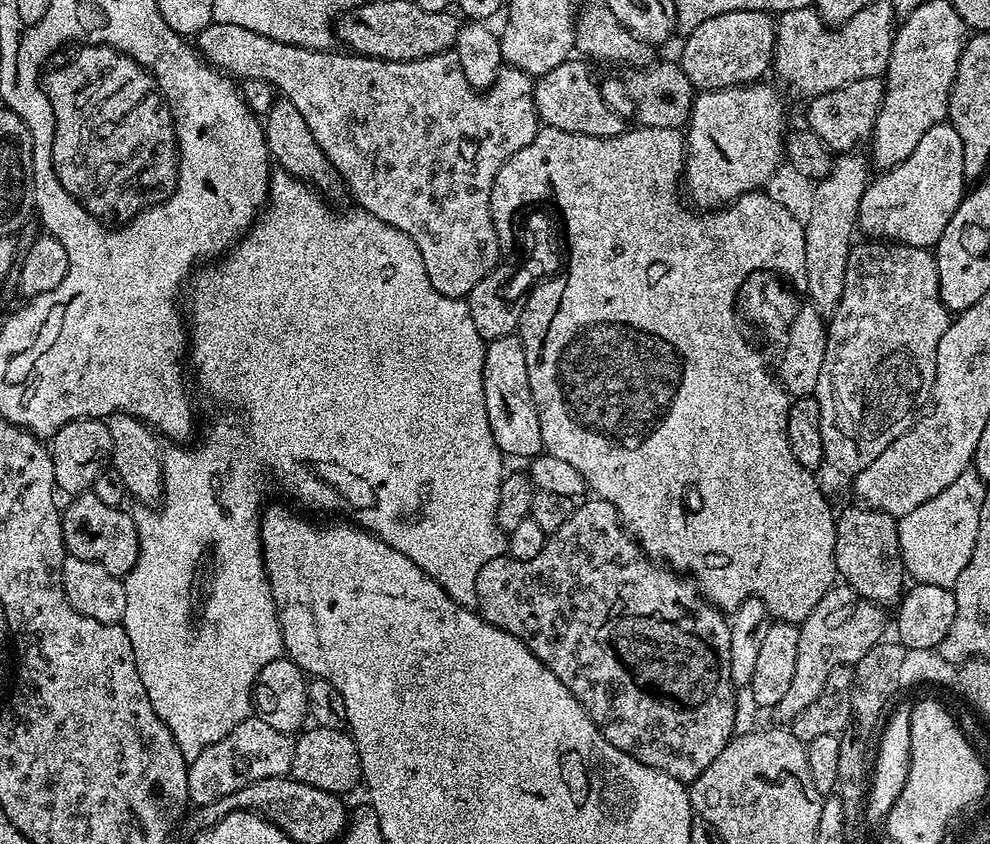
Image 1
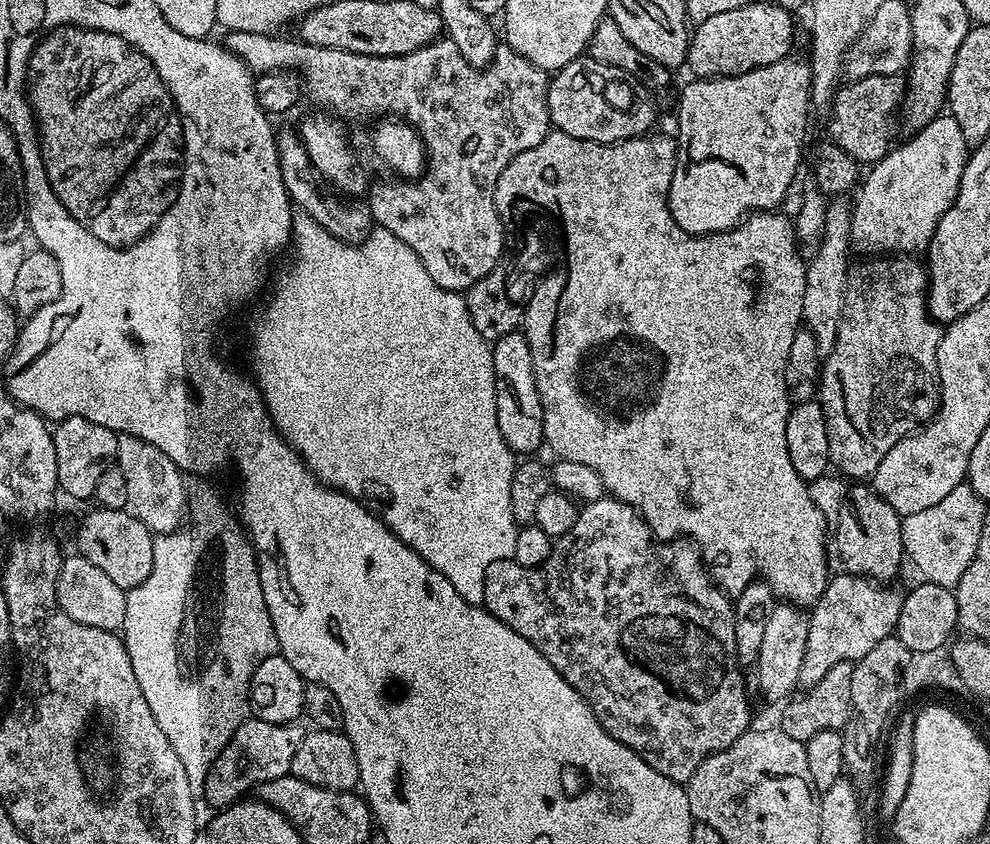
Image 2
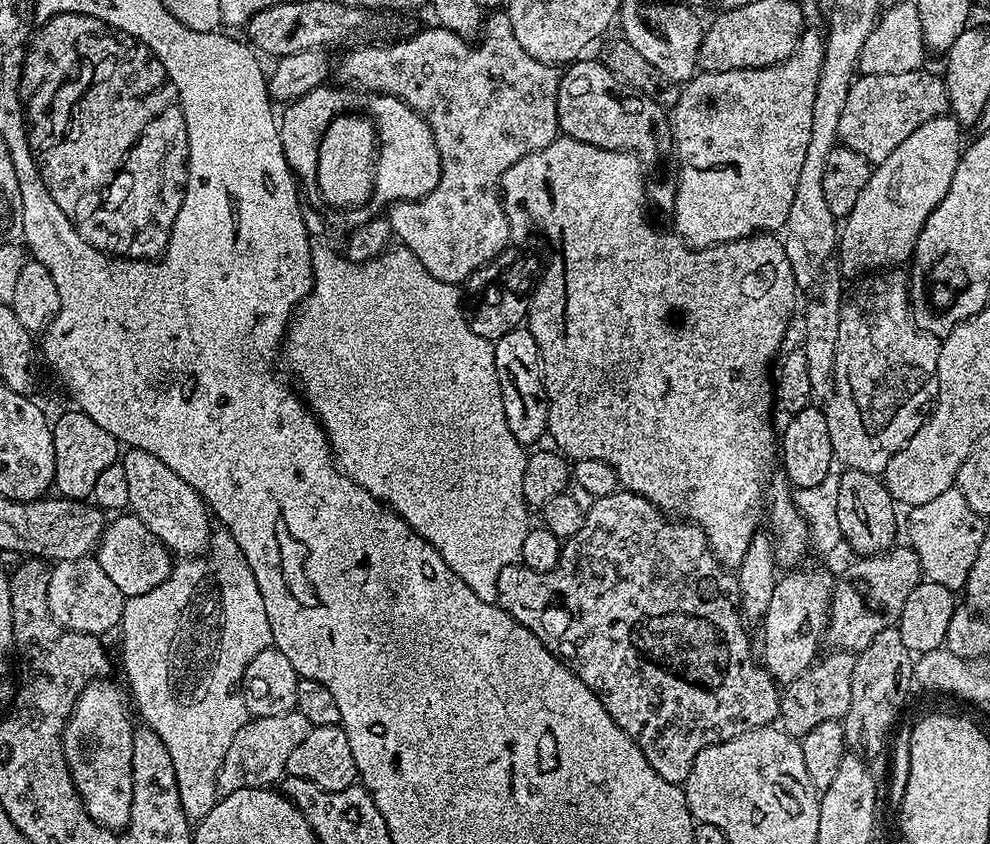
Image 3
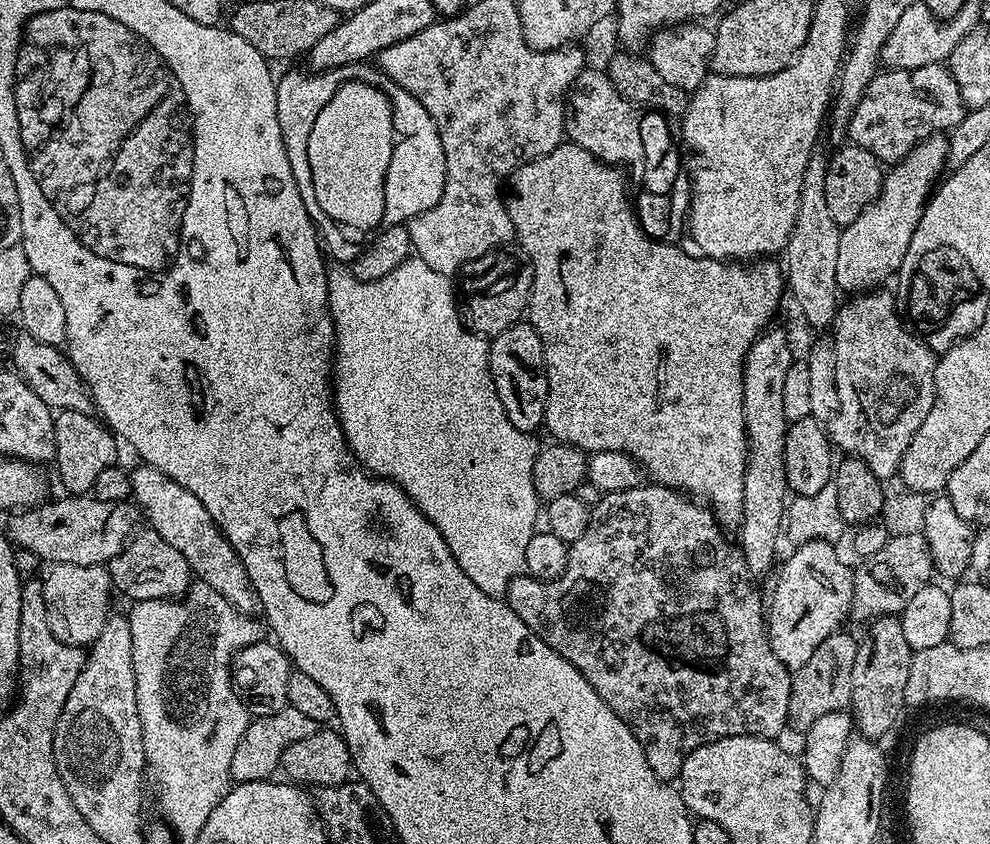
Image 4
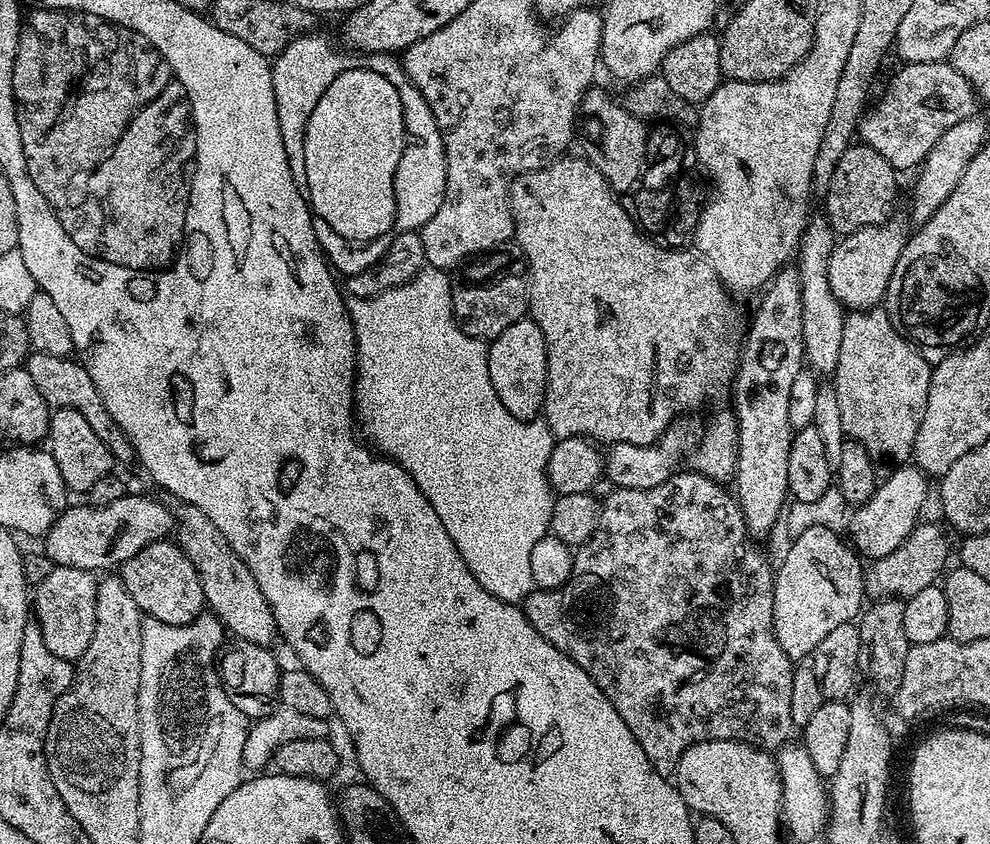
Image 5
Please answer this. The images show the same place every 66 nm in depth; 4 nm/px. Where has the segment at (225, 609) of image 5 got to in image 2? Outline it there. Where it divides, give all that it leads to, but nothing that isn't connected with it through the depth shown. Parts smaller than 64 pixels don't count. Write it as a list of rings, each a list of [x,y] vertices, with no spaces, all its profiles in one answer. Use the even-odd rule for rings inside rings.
[[[117,435],[116,455],[114,457],[115,467],[122,470],[122,478],[126,478],[126,502],[127,511],[145,524],[153,534],[163,534],[165,532],[174,532],[181,527],[182,521],[186,516],[186,488],[184,492],[184,482],[180,469],[158,450],[158,446],[150,446],[150,442],[142,442],[133,436]]]

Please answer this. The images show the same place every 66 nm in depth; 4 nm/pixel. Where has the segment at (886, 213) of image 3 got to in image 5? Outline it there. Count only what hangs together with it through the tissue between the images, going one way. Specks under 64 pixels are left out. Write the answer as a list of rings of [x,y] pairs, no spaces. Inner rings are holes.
[[[895,222],[875,224],[837,239],[836,246],[830,254],[830,266],[828,267],[830,270],[830,290],[834,290],[834,298],[838,298],[848,310],[867,310],[877,307],[888,292],[888,283],[894,274],[894,266],[898,266],[898,258],[904,249],[905,239],[906,231],[904,232],[902,225],[895,224]]]

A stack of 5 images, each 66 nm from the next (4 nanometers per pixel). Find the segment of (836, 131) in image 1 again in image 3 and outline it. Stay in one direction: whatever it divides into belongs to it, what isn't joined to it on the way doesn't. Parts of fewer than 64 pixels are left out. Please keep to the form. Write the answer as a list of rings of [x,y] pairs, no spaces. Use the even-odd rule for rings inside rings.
[[[921,70],[902,74],[857,75],[849,86],[846,104],[838,122],[839,143],[862,154],[875,166],[886,162],[901,142],[906,142],[922,122],[949,111],[948,91],[939,75]]]

